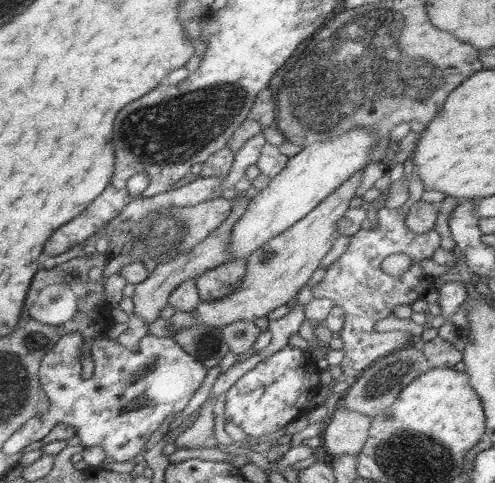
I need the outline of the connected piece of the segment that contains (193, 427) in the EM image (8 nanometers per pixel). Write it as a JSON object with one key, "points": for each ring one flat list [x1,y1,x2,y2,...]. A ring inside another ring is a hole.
{"points":[[207,398,200,407,200,413,190,425,182,431,172,442,176,448,214,448,216,440,213,437,213,413,211,413,214,403]]}

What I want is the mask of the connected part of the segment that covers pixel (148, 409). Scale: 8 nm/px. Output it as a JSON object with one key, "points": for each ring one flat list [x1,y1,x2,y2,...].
{"points":[[70,333,61,336,42,356,38,381,50,405,41,415,26,420,9,435,1,447,2,454,15,454,31,442,44,438,53,426,61,423,74,429,73,434,80,438,83,447,100,446,113,462,129,462,151,443,152,434,167,416,185,408,207,370,172,337,147,334,139,339,132,351,101,333,93,337,88,346,94,369,85,380,79,359,81,343,79,334]]}

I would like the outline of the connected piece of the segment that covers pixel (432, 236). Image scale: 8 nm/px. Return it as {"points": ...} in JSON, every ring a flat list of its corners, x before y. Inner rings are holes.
{"points":[[380,205,377,210,378,225,375,230,359,230,349,237,345,252,329,267,323,270,323,277,313,283,310,289,312,298,328,298,344,312,344,324,339,332,343,343,343,357,339,364,343,374,356,377,379,357,409,346,415,337,409,332,375,332,374,325,392,313,397,304,411,305,415,300,423,299,432,279,422,273,419,263,430,259,440,247,440,238,435,230,425,234,414,234,407,229,403,216,398,209,389,209],[391,254,405,254,411,257,411,267,407,273,393,277,381,271,382,261]]}

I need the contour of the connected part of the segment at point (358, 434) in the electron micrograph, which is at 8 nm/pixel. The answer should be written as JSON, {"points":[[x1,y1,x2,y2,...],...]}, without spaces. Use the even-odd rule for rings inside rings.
{"points":[[339,402,322,432,322,446,333,457,357,456,367,440,370,417,347,410]]}

